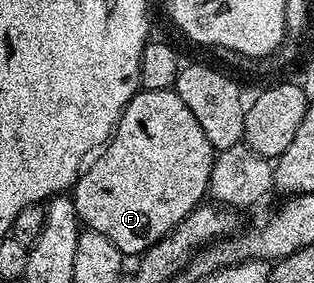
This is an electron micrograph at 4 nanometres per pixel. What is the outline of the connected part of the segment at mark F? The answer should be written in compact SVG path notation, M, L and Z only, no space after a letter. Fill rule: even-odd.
M140 89L136 91L135 95L127 103L127 108L123 110L123 116L119 119L119 123L115 126L115 134L107 140L102 150L86 164L85 170L75 180L73 198L80 224L88 231L101 233L101 237L109 237L109 241L113 241L113 245L117 245L117 249L125 257L139 255L142 251L147 251L154 243L164 239L194 207L198 207L204 202L211 186L211 170L215 164L216 154L215 148L209 145L209 137L205 137L201 125L197 125L197 117L193 117L193 113L189 113L185 101L181 101L181 97L174 89L169 91L144 91Z

